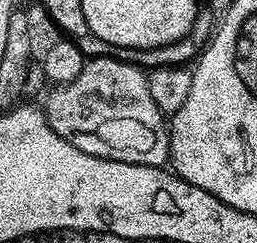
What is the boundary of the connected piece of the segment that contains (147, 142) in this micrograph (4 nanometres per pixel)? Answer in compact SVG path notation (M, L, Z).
M94 56L84 61L82 72L75 79L52 87L46 96L43 111L48 124L84 153L104 160L153 167L162 167L168 161L166 117L151 98L146 73L133 64Z

